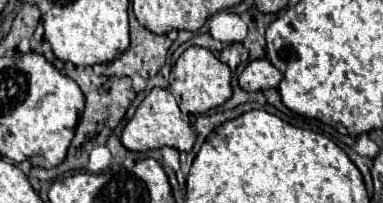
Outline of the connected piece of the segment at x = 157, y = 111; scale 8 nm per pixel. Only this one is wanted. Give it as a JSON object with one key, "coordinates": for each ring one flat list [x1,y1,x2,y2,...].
{"coordinates":[[154,87,140,107,136,109,134,117,128,121,128,125,122,131,122,143,130,151,150,151,150,149,160,149,160,147,174,147,178,151,190,151,196,141,196,133,192,127,182,119,182,113,178,109,178,103,174,95,168,89]]}

